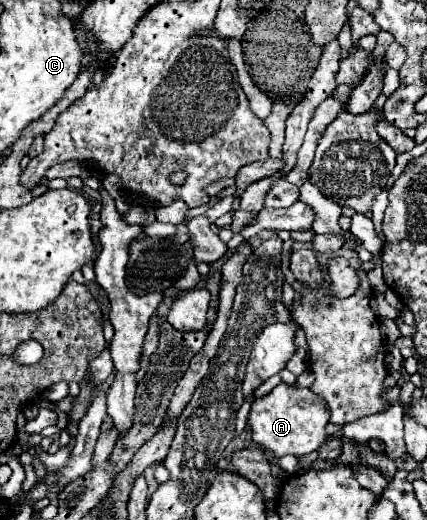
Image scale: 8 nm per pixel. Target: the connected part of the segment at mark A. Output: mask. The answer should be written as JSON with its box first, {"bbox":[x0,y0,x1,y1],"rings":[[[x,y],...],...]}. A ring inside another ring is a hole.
{"bbox":[248,382,330,458],"rings":[[[284,382],[278,384],[270,394],[264,398],[254,400],[248,422],[252,426],[252,440],[272,450],[278,458],[292,454],[296,458],[310,454],[314,450],[320,450],[320,446],[326,442],[326,424],[330,422],[330,408],[326,400],[320,396],[314,396],[308,388],[288,388]]]}

